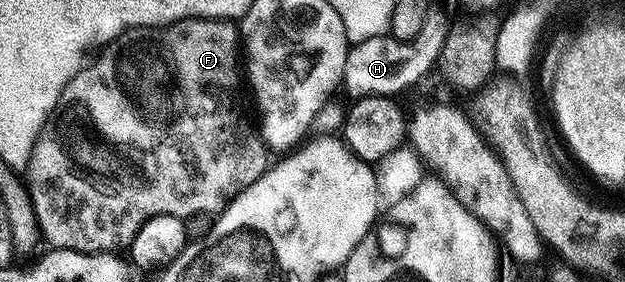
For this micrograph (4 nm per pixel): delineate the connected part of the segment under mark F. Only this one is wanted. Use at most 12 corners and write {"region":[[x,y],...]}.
{"region":[[231,19],[124,31],[26,168],[56,249],[270,167]]}

